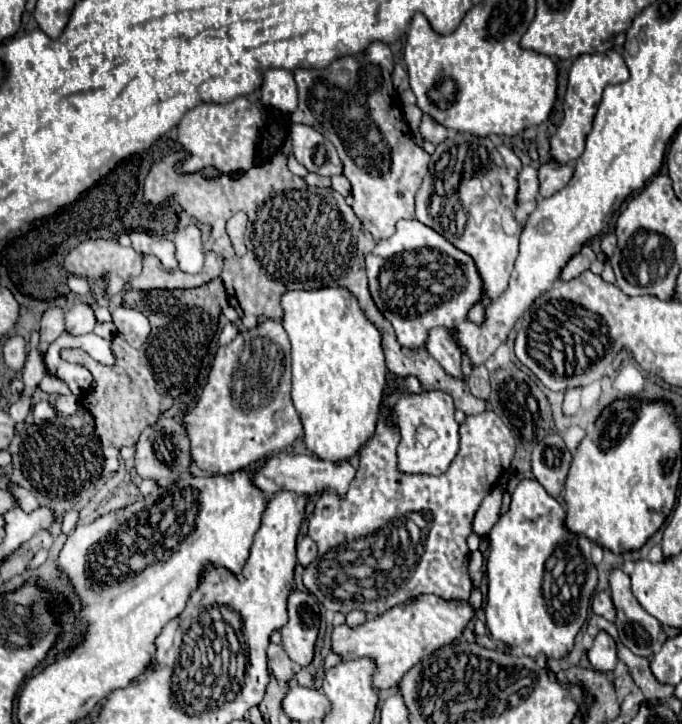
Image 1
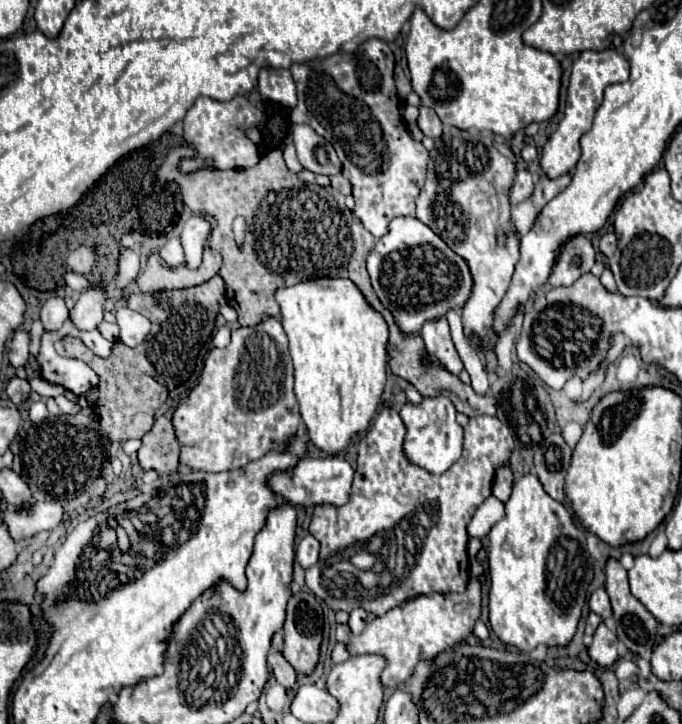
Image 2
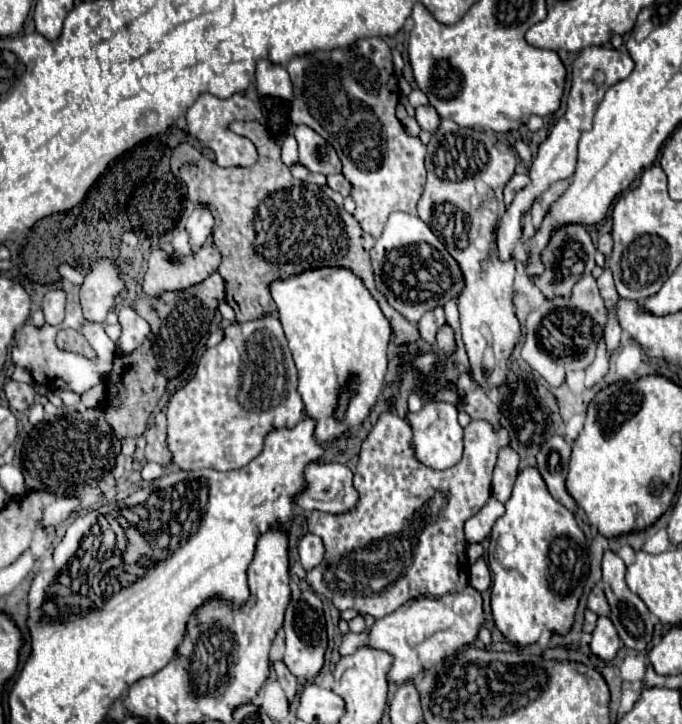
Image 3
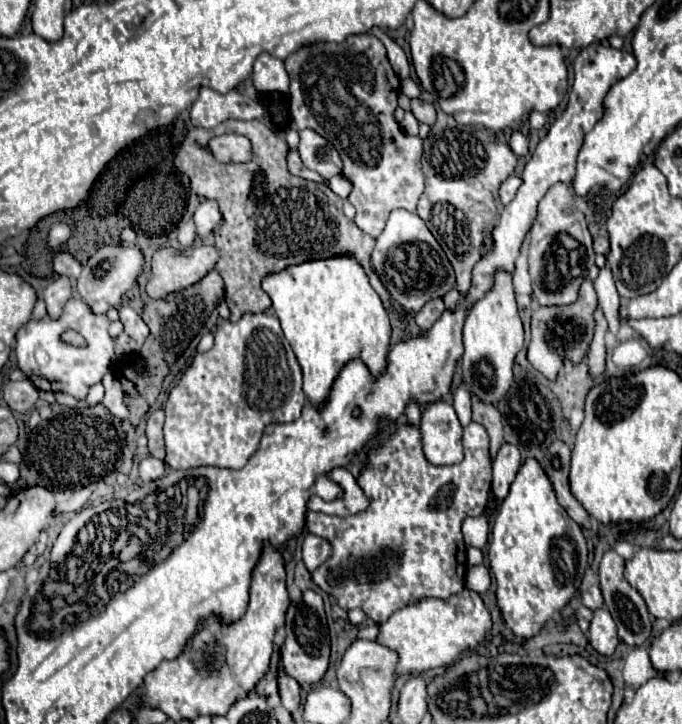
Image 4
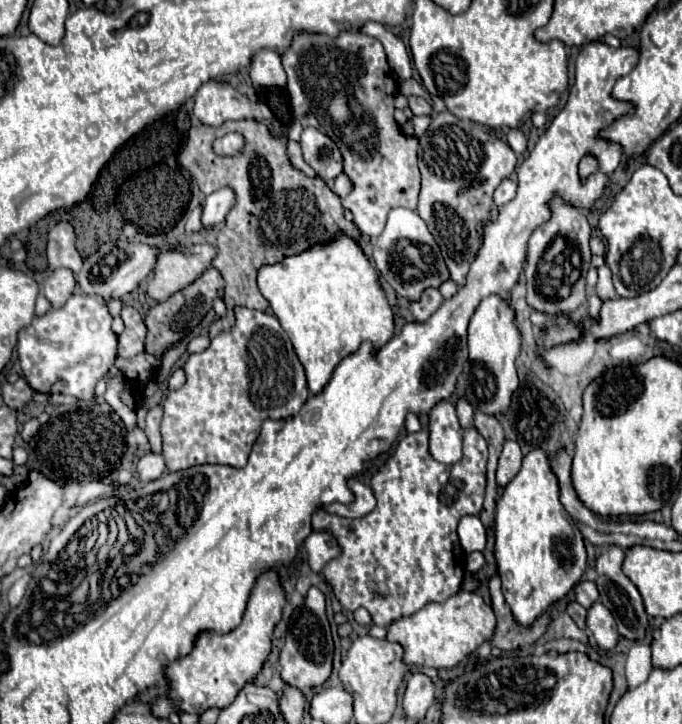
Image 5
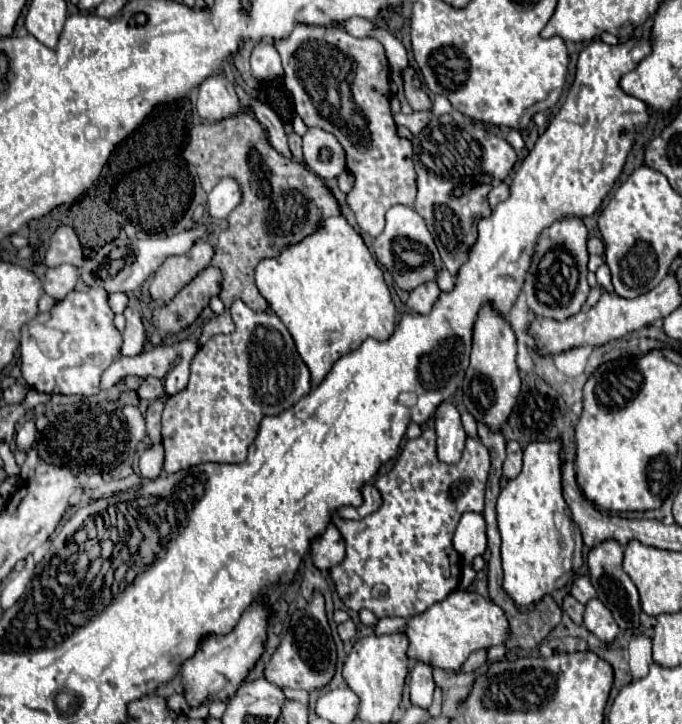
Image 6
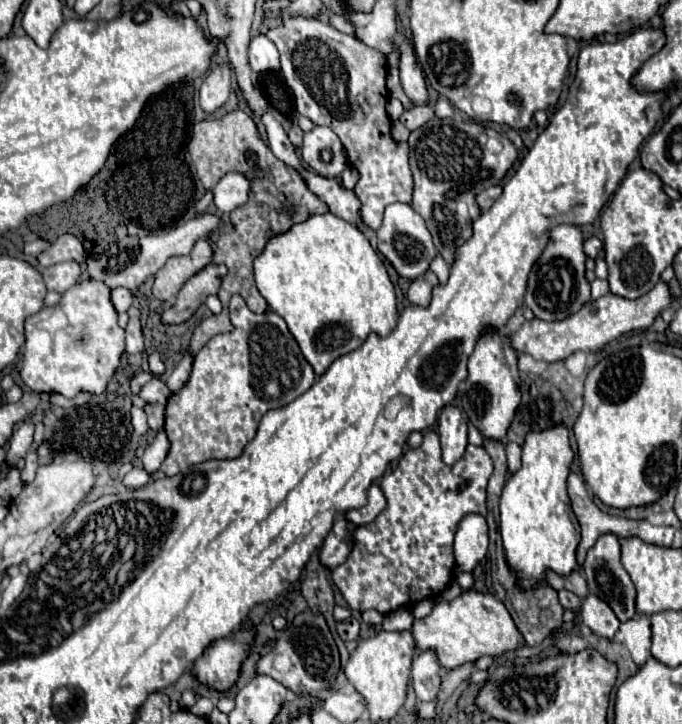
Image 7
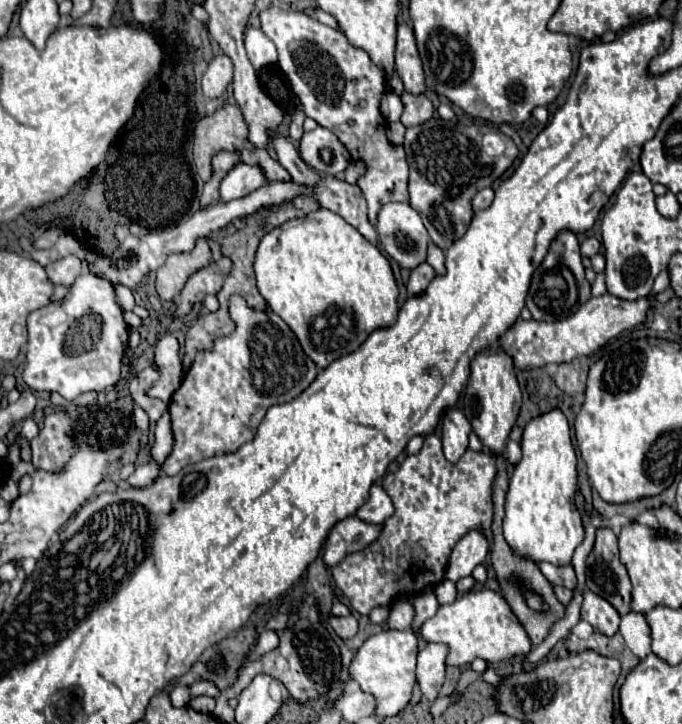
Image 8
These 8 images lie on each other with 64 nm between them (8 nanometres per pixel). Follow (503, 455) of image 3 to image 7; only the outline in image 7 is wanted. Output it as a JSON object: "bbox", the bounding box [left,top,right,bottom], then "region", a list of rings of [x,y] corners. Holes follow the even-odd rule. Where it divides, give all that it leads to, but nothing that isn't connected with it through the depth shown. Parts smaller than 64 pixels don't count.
{"bbox":[506,442,520,472],"region":[[[508,442],[506,454],[508,454],[508,470],[516,472],[520,468],[520,446],[514,444],[514,442]]]}

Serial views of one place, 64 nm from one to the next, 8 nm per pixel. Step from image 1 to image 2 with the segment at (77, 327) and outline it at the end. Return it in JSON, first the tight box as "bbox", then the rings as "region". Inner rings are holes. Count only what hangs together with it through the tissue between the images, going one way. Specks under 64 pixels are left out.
{"bbox":[70,284,106,330],"region":[[[90,284],[78,298],[76,306],[70,310],[72,322],[82,330],[92,330],[104,320],[106,310],[106,288],[100,284]]]}

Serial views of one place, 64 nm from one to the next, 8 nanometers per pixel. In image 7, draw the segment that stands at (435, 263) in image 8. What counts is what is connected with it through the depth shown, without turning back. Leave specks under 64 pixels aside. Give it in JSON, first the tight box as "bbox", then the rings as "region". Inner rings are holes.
{"bbox":[430,254,448,284],"region":[[[436,254],[436,258],[430,262],[430,270],[438,276],[438,280],[444,284],[448,280],[448,264],[444,262],[444,258],[440,254]]]}

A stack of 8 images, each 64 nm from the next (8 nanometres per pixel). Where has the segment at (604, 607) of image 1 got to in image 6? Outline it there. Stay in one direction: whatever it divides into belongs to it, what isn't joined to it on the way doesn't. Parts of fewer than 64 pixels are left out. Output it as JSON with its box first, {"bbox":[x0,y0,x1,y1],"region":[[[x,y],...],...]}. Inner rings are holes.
{"bbox":[570,576,596,604],"region":[[[576,576],[576,578],[572,580],[572,584],[570,584],[570,594],[572,594],[578,602],[582,602],[582,604],[586,604],[590,598],[596,596],[596,592],[594,592],[588,576]]]}

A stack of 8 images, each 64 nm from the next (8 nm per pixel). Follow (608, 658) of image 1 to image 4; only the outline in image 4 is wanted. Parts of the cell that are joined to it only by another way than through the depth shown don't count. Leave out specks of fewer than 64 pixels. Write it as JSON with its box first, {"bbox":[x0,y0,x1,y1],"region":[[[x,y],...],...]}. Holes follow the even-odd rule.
{"bbox":[590,608,620,656],"region":[[[606,608],[594,610],[592,622],[590,622],[590,644],[594,646],[594,650],[598,650],[604,656],[610,656],[616,650],[618,642],[620,638],[616,634],[616,624],[610,612]]]}

